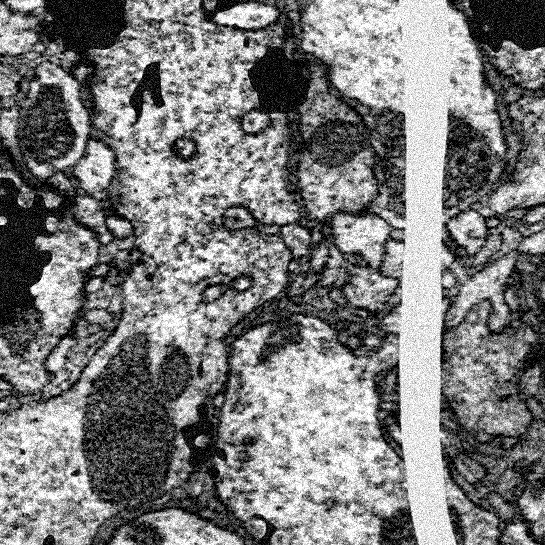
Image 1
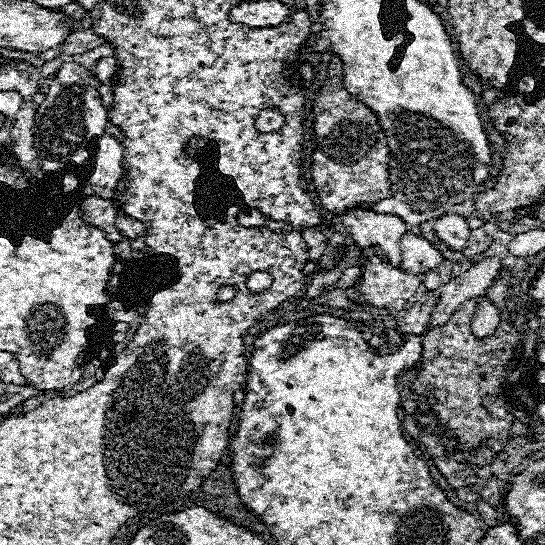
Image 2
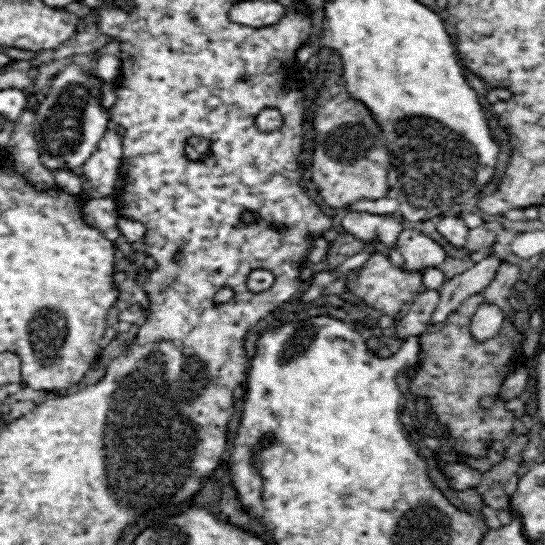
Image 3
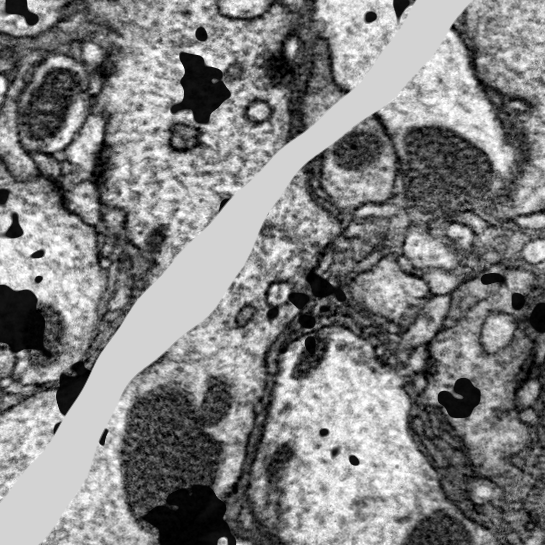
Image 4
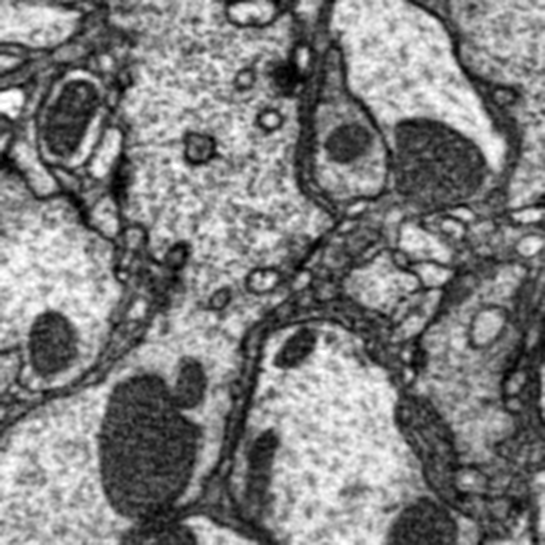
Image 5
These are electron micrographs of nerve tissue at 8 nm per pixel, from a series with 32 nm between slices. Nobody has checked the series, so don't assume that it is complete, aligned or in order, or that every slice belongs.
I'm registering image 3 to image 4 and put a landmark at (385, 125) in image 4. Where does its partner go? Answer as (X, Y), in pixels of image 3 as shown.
(374, 116)

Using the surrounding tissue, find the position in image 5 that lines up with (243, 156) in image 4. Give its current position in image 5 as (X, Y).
(256, 166)

